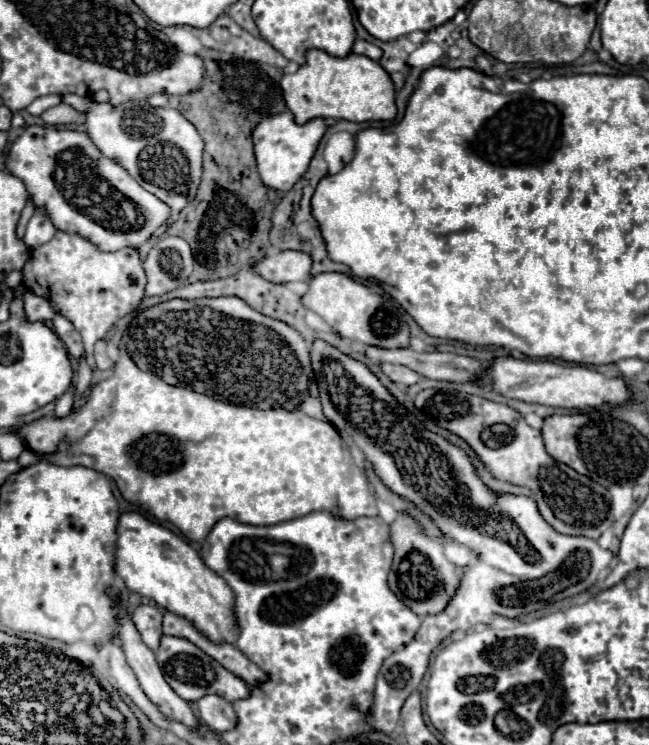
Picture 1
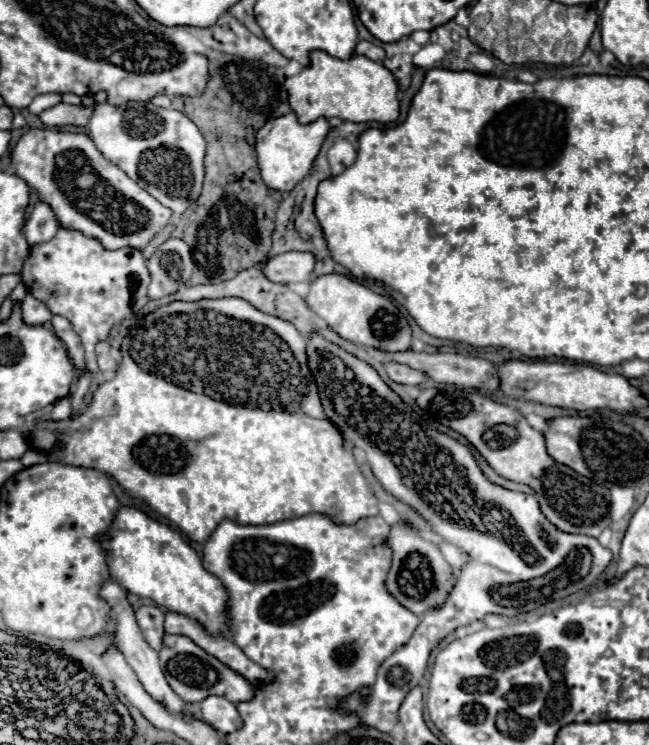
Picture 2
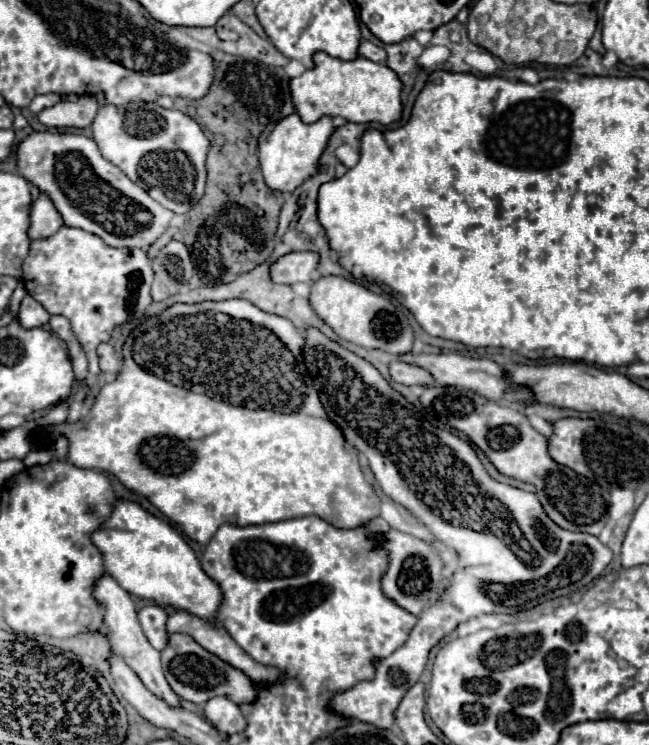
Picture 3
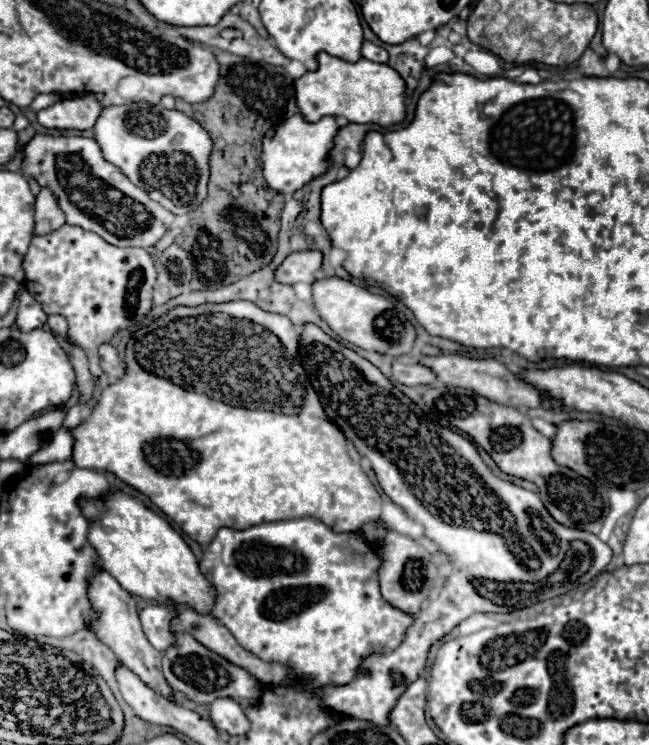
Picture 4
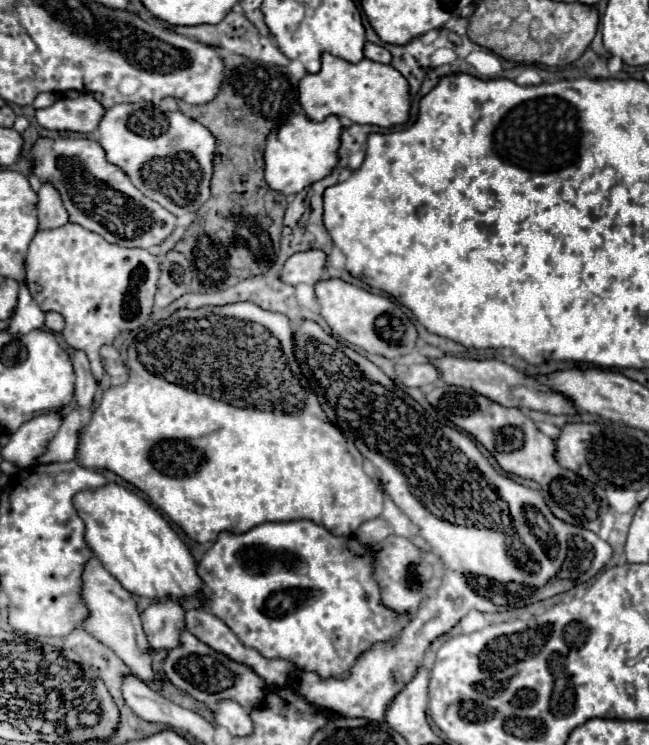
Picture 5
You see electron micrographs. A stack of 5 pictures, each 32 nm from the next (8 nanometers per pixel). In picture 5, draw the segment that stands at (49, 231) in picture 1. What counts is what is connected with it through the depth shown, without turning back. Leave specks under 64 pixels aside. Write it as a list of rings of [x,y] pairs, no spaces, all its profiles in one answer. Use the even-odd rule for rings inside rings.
[[[52,182],[42,184],[42,202],[38,204],[38,216],[40,216],[40,230],[58,228],[68,222],[68,212],[62,204],[62,196],[52,186]]]

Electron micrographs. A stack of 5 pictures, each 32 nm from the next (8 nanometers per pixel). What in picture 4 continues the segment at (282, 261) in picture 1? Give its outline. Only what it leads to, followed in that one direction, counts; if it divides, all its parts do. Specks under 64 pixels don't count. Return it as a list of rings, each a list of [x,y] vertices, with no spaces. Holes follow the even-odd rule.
[[[308,250],[308,252],[294,252],[290,254],[282,266],[276,270],[276,280],[282,284],[314,284],[320,276],[322,268],[322,252]]]

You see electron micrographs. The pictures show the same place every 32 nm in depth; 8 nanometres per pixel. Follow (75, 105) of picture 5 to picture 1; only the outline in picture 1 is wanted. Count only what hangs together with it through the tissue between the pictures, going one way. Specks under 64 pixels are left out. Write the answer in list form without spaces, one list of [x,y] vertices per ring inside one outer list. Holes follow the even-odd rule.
[[[60,102],[58,106],[48,108],[46,112],[42,112],[40,116],[46,124],[50,126],[60,126],[60,124],[84,124],[86,122],[86,114],[74,110],[72,106]]]

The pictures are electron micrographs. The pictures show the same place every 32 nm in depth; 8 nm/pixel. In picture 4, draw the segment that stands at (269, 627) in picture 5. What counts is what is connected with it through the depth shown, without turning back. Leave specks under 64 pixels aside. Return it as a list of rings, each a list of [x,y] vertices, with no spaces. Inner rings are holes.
[[[300,518],[300,520],[286,520],[286,522],[266,522],[252,526],[248,530],[232,530],[222,528],[208,550],[204,552],[204,558],[200,560],[200,572],[202,576],[212,584],[216,590],[216,604],[212,608],[212,616],[218,618],[234,636],[236,640],[250,652],[254,652],[258,658],[266,662],[282,662],[296,672],[296,676],[302,680],[308,680],[312,684],[348,684],[352,676],[356,676],[356,668],[360,666],[360,660],[372,652],[388,652],[388,648],[396,648],[400,644],[400,636],[404,636],[404,628],[412,624],[412,616],[406,612],[400,612],[392,608],[390,604],[384,604],[384,598],[380,596],[380,586],[376,580],[376,568],[380,566],[380,556],[376,556],[376,548],[366,544],[358,532],[350,534],[336,534],[326,524],[322,524],[316,518]]]

